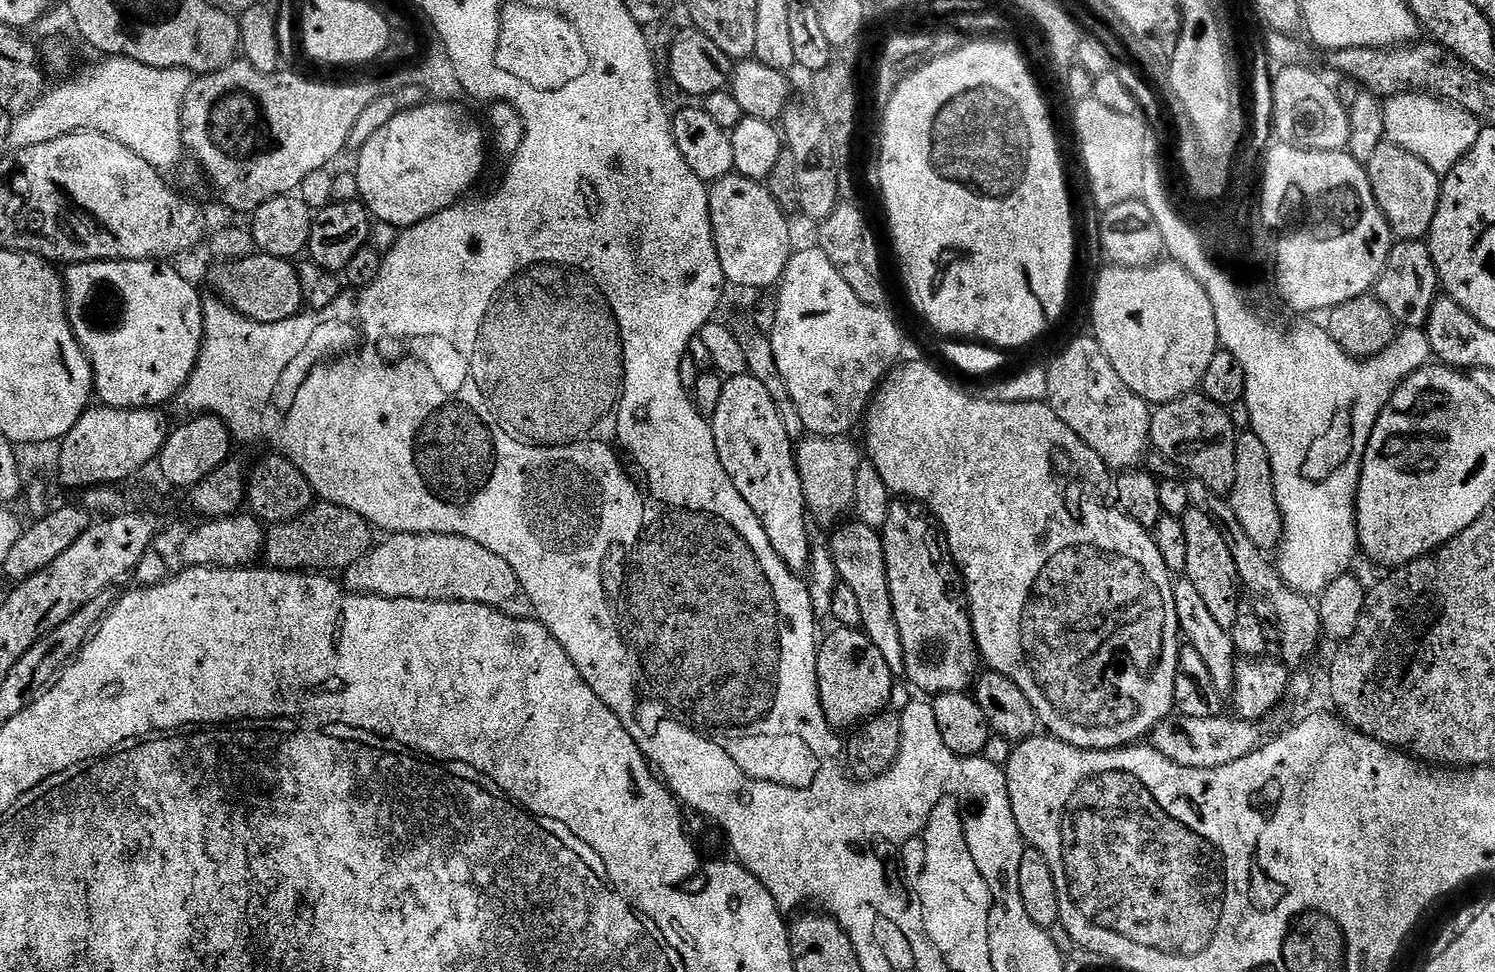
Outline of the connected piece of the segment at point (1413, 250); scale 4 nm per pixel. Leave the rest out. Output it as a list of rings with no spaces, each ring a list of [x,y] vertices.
[[[1423,239],[1393,243],[1392,253],[1376,281],[1374,295],[1387,306],[1399,325],[1423,327],[1427,323],[1428,316],[1432,313],[1432,303],[1438,298],[1438,277],[1436,263],[1432,261],[1430,250]]]

